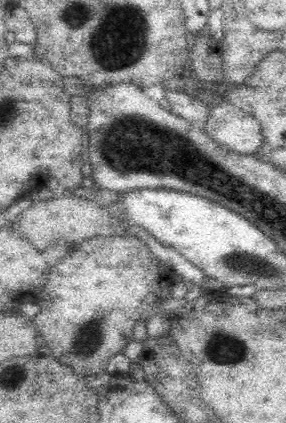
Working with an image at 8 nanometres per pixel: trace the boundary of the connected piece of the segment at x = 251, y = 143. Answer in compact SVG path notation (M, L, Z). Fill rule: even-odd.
M229 102L211 108L211 116L207 118L202 127L221 147L227 148L229 151L235 153L253 155L257 152L257 148L263 144L263 131L261 130L259 121L253 115L246 114L245 111L239 107L235 108Z

